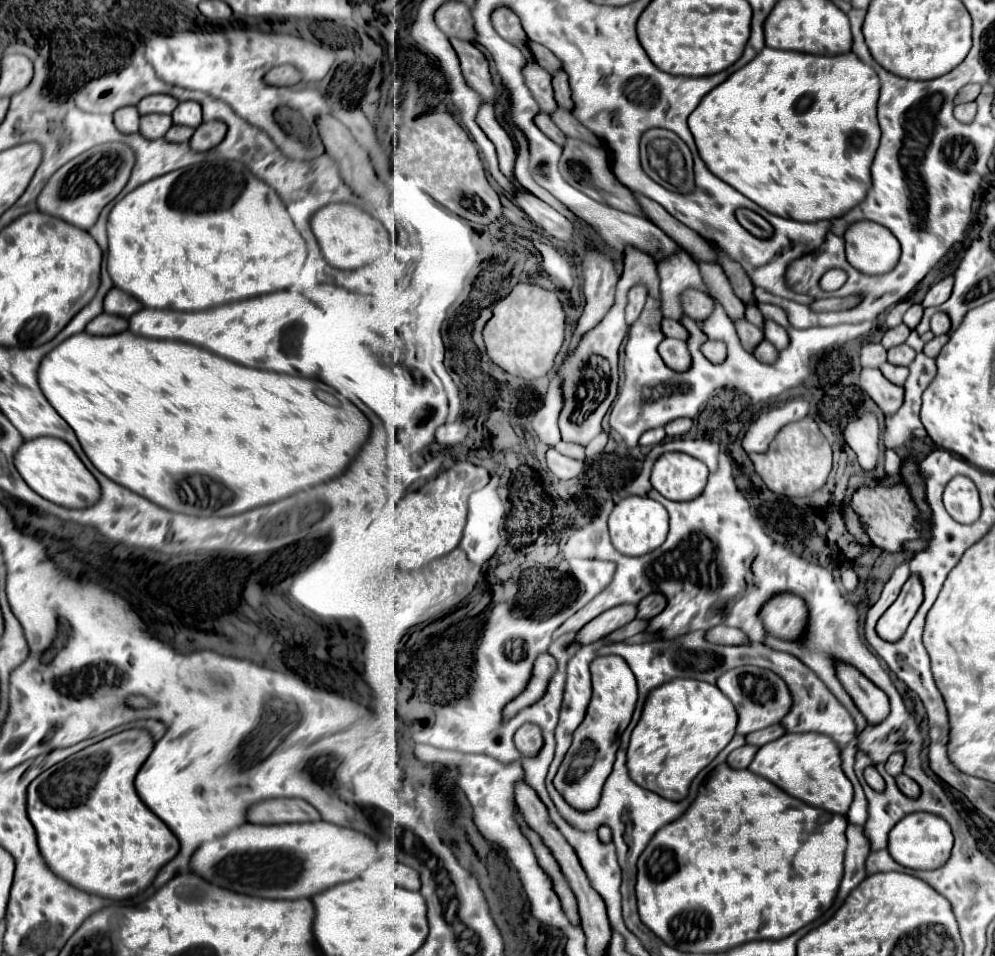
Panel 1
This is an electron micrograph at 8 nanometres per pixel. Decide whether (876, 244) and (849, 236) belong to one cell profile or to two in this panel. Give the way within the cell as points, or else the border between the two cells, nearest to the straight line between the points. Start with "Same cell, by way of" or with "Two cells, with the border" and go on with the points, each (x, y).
Same cell, by way of (863, 241)

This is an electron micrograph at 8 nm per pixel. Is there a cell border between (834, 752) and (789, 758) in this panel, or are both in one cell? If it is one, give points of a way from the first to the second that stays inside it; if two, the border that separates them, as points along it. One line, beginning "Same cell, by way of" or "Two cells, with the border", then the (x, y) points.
Same cell, by way of (806, 752), (794, 752)

